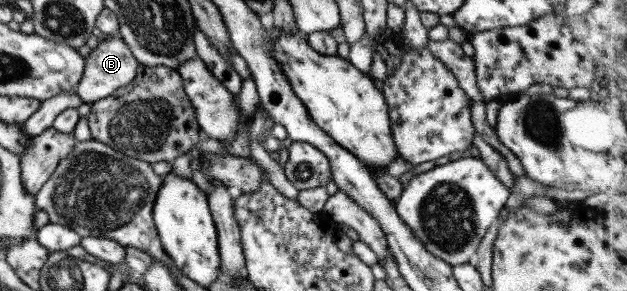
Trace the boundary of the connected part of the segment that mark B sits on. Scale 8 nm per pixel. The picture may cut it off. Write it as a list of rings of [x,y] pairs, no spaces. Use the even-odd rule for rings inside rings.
[[[119,35],[111,36],[108,40],[100,42],[87,56],[83,76],[77,85],[77,96],[88,105],[112,97],[120,88],[134,80],[140,68],[128,44]]]

